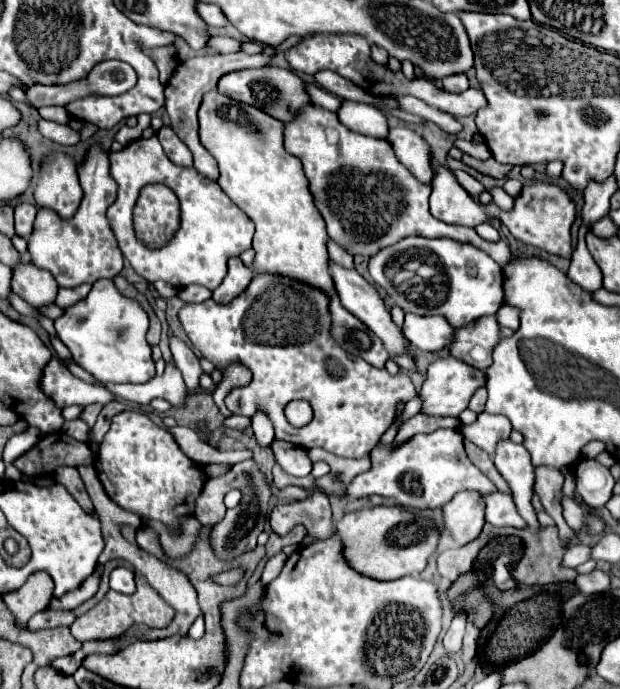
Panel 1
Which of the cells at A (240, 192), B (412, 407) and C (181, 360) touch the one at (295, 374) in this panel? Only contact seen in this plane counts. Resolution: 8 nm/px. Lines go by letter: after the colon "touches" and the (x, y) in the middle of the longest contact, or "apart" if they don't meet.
A: touches (329, 313)
B: touches (410, 400)
C: touches (194, 349)

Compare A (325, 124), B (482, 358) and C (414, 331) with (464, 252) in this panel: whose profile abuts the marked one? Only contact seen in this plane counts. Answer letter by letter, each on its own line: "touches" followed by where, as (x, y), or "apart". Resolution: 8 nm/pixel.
A: touches (447, 237)
B: touches (475, 320)
C: touches (432, 315)

